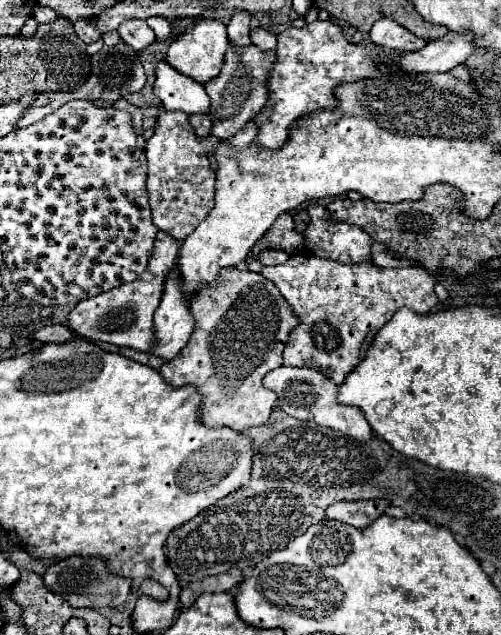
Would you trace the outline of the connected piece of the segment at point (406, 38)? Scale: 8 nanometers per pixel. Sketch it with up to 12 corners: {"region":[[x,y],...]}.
{"region":[[390,18],[378,20],[370,40],[378,46],[414,52],[426,42]]}

